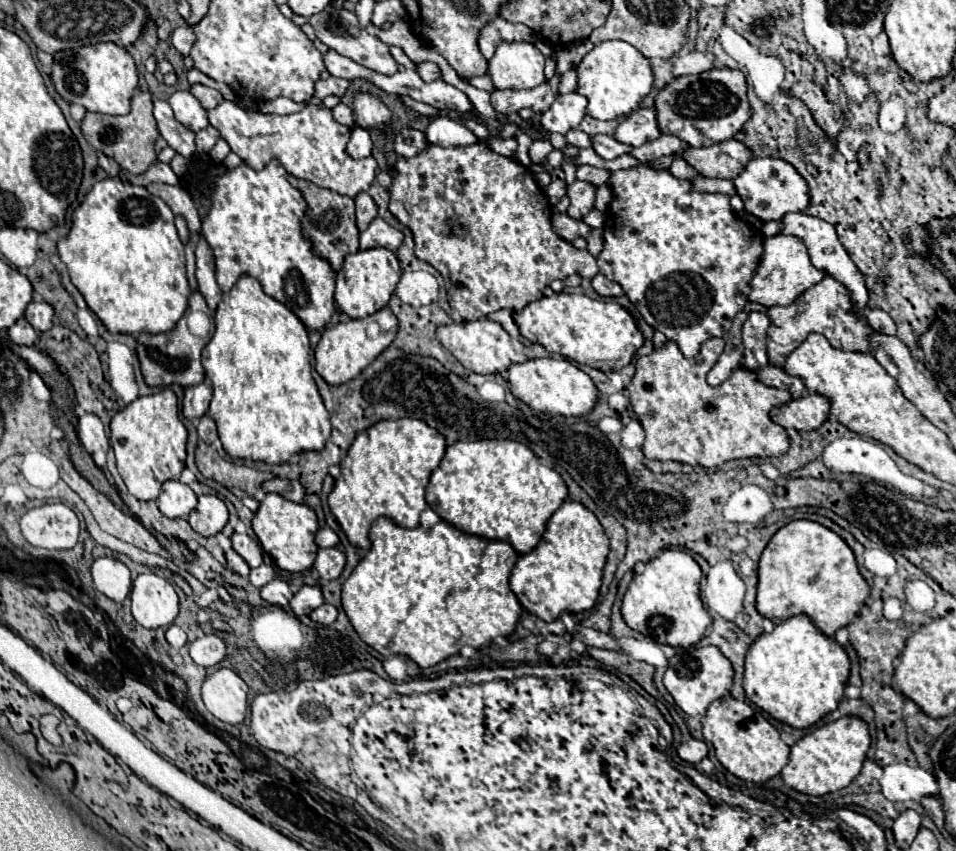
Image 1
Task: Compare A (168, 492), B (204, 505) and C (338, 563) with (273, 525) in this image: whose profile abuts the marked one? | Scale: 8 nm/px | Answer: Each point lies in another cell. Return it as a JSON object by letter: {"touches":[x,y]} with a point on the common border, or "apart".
{"A":"apart","B":"apart","C":{"touches":[314,558]}}

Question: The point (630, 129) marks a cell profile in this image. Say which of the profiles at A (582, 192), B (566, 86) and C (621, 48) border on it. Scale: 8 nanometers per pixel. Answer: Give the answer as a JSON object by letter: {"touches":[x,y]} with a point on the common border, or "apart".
{"A":"apart","B":"apart","C":{"touches":[631,113]}}

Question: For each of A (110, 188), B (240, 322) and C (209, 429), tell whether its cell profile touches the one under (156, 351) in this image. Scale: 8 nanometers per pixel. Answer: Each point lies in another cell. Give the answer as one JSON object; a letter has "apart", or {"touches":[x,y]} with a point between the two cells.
{"A":{"touches":[162,332]},"B":{"touches":[203,348]},"C":"apart"}

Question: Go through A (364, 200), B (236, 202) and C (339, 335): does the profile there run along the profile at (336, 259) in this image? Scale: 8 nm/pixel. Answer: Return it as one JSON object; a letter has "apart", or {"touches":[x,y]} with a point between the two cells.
{"A":{"touches":[354,215]},"B":{"touches":[301,227]},"C":"apart"}

